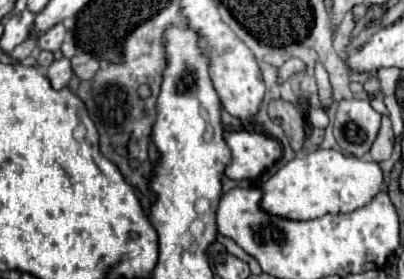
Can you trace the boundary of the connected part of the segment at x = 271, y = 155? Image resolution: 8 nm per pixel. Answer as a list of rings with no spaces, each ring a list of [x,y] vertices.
[[[226,131],[224,137],[232,151],[232,165],[224,173],[230,179],[254,181],[282,157],[282,147],[272,137],[248,131]]]

